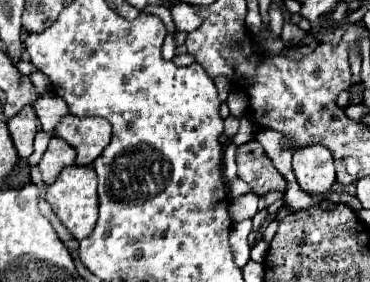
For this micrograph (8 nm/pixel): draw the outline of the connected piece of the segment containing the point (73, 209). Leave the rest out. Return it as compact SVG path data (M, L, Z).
M68 166L58 176L58 182L48 186L46 202L56 212L58 220L74 234L76 240L86 238L98 220L98 194L96 194L96 174L92 166Z

